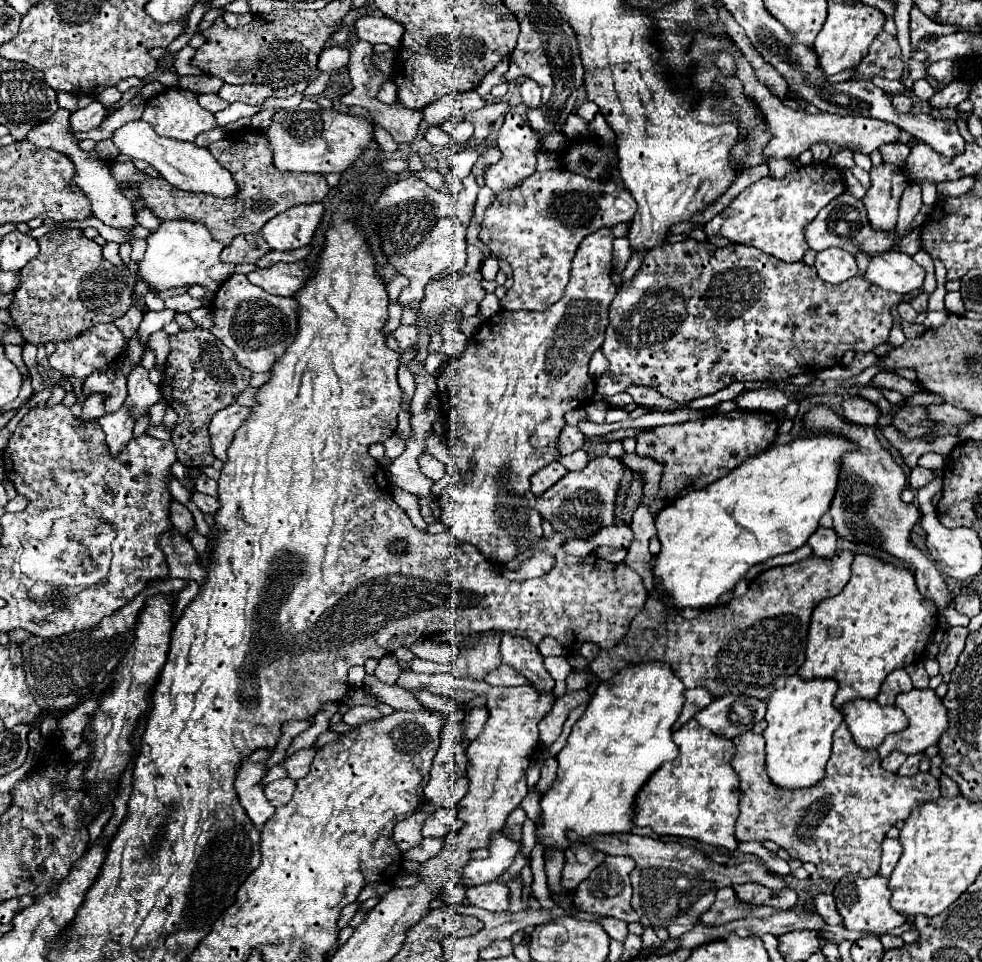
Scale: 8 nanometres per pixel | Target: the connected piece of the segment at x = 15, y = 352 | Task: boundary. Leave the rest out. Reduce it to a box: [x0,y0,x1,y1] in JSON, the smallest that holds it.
[4,344,27,381]

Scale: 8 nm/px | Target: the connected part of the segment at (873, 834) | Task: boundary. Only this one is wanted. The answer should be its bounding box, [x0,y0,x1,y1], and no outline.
[732,723,940,881]

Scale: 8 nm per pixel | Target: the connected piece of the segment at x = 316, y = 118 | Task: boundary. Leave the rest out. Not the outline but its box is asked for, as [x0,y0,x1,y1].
[262,99,372,173]

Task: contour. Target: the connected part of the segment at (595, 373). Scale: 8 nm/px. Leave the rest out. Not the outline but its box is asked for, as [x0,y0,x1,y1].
[590,349,608,379]

